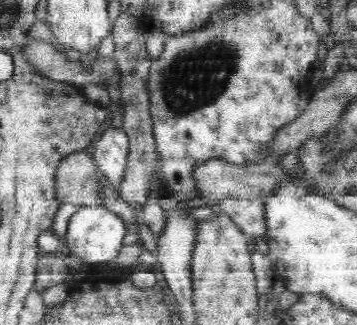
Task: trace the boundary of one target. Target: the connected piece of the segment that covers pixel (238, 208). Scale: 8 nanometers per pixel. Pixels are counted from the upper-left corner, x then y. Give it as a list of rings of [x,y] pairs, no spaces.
[[[224,199],[215,211],[223,211],[247,236],[263,238],[267,231],[266,199]]]

